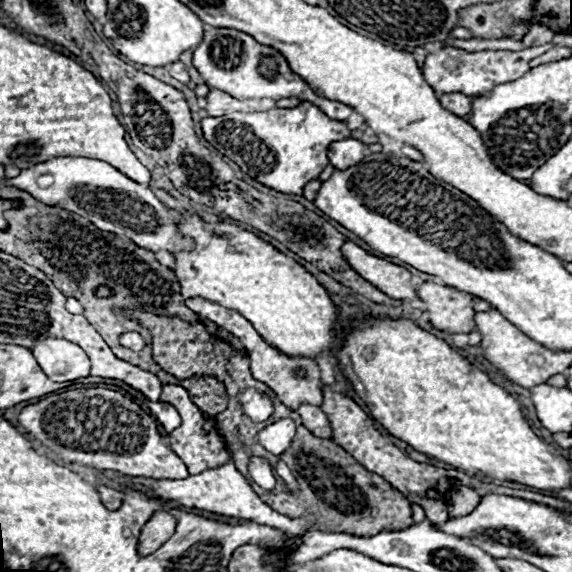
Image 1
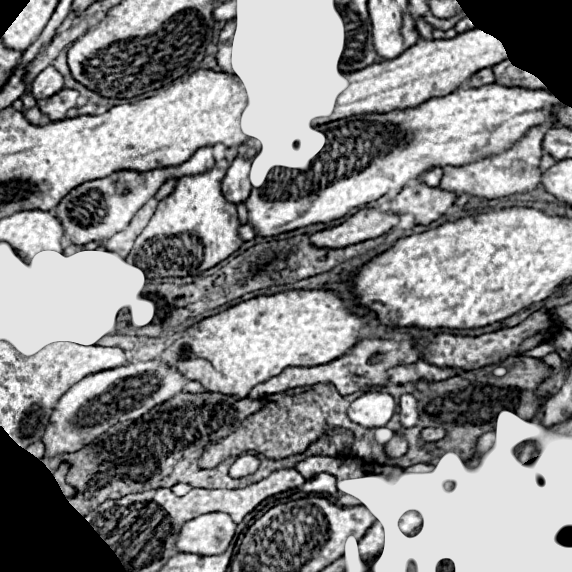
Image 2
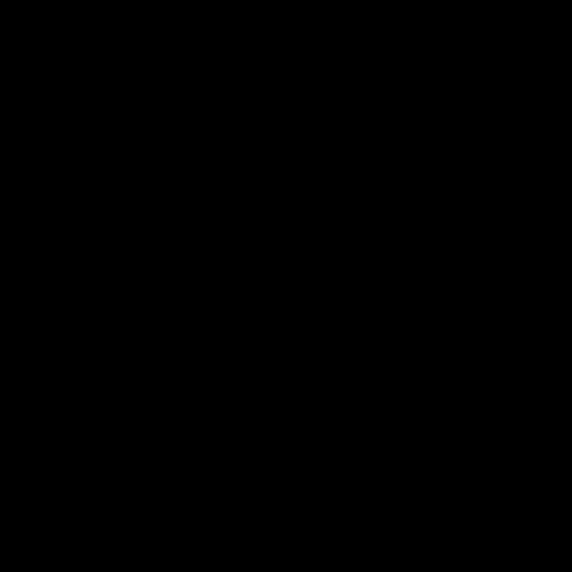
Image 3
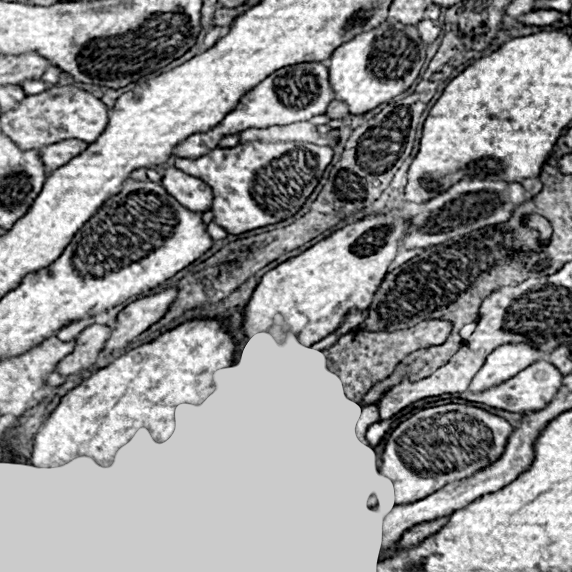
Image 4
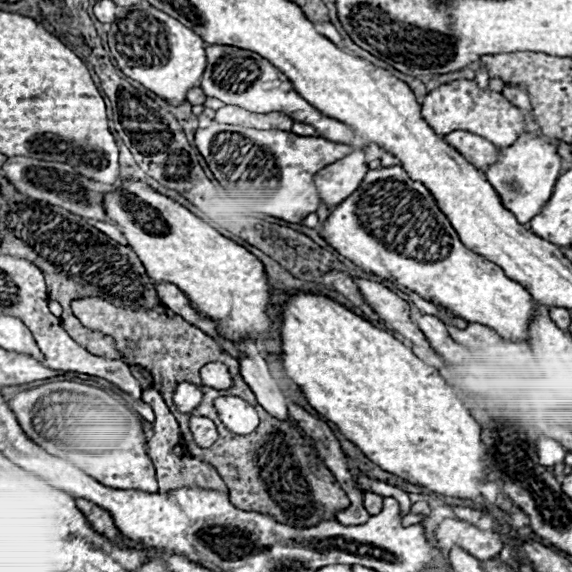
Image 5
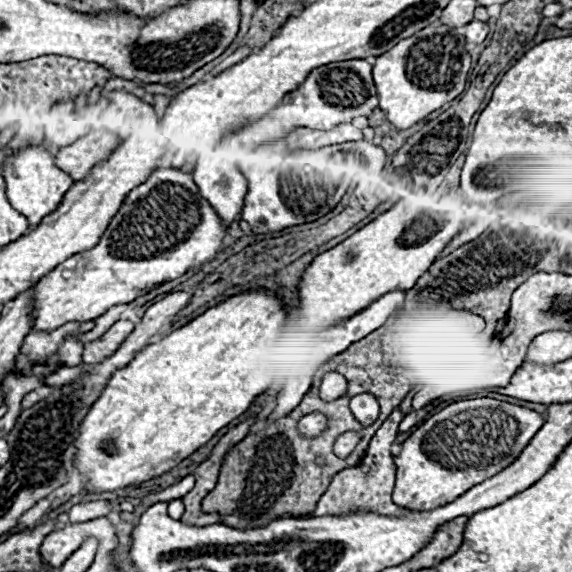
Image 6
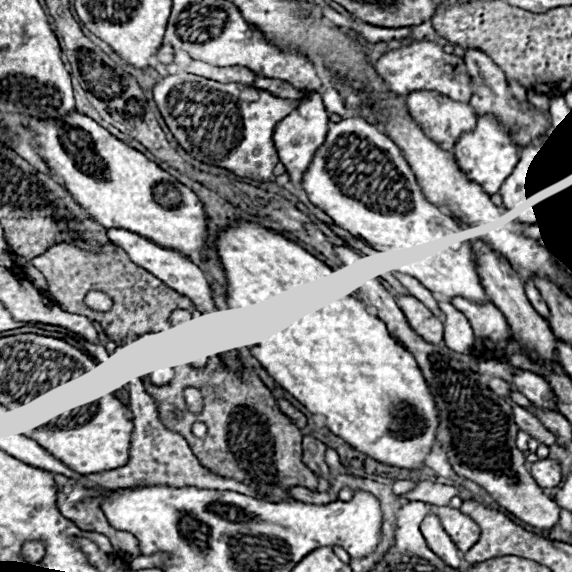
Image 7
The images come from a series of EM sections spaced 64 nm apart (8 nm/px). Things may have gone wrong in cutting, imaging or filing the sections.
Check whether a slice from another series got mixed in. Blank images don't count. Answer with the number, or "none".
none

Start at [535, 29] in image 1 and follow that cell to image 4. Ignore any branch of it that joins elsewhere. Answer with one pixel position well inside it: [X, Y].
[7, 97]

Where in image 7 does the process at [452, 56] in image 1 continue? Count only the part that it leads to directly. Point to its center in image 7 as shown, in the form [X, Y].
[422, 64]

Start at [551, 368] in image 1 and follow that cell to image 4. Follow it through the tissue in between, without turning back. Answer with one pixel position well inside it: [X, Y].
[8, 387]

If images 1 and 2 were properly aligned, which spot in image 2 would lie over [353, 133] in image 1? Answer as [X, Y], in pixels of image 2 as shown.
[226, 164]

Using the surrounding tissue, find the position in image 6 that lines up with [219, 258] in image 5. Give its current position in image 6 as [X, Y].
[338, 270]

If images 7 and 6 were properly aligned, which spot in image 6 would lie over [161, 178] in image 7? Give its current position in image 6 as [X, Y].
[357, 240]

